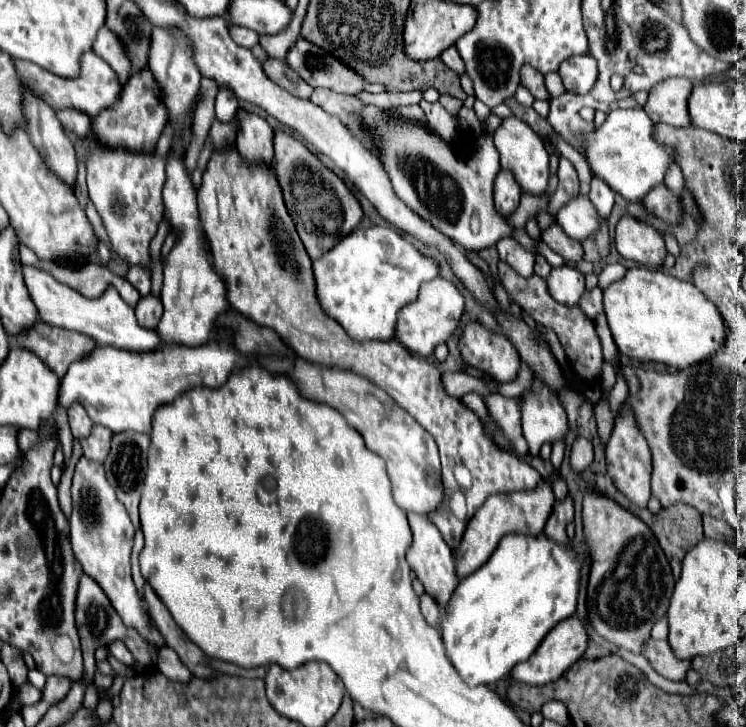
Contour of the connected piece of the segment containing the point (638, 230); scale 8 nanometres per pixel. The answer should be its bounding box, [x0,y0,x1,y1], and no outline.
[615,216,667,268]

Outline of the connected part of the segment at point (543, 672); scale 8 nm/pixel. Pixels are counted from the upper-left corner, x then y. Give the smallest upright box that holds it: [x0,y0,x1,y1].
[511,616,589,686]

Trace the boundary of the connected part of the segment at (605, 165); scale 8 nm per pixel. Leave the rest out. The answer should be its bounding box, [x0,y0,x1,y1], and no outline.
[581,108,675,202]

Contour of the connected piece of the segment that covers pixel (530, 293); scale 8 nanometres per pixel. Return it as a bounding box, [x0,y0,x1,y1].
[499,262,603,384]

